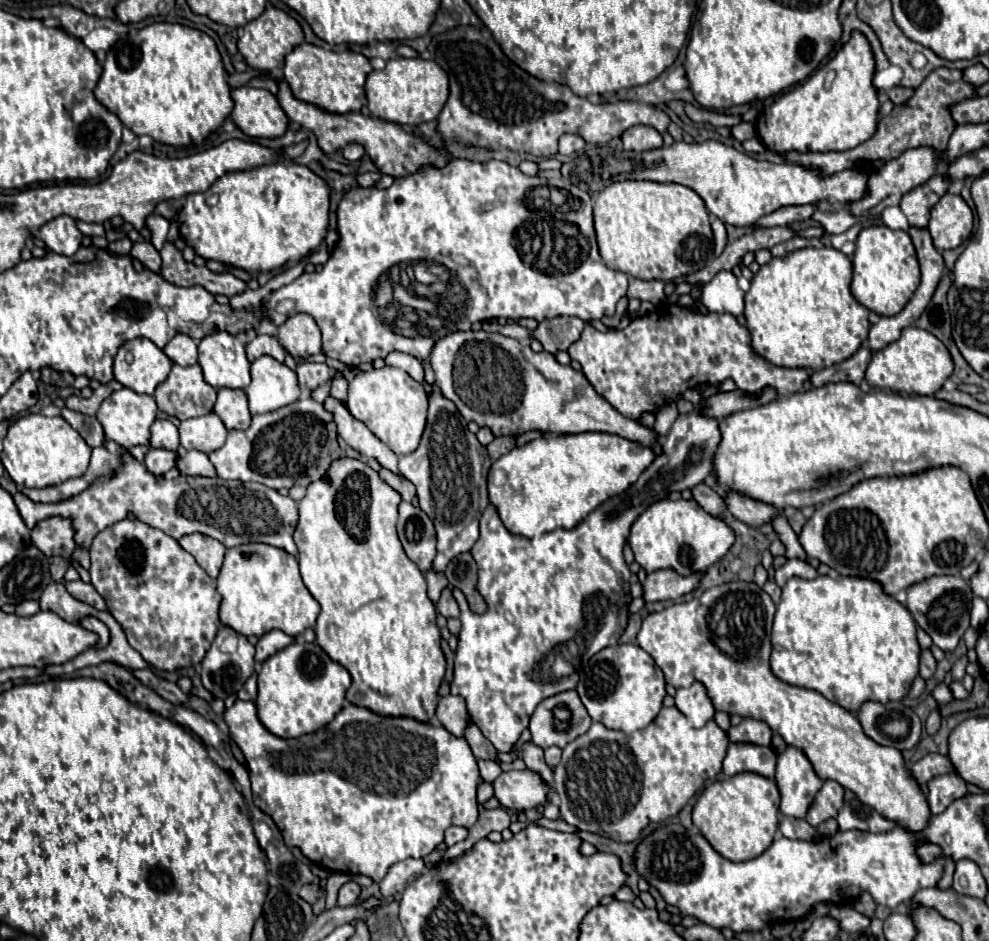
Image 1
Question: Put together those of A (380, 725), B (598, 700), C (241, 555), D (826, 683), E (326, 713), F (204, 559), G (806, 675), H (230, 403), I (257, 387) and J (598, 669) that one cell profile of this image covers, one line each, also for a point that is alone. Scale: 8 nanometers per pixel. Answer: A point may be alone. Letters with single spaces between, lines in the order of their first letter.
A
B J
C
D G
E
F
H
I

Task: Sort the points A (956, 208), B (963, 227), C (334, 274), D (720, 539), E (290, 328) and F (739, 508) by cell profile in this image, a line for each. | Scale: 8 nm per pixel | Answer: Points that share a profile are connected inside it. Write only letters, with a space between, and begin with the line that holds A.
A B
C
D
E
F

